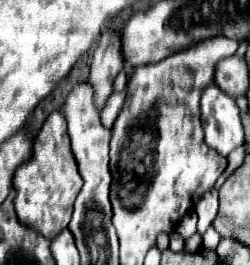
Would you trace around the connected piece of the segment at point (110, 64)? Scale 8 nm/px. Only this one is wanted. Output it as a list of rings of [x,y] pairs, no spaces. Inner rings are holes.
[[[109,29],[101,33],[101,39],[91,63],[91,75],[89,75],[91,85],[95,87],[95,103],[99,109],[103,107],[105,99],[113,91],[111,85],[115,75],[125,67],[123,51],[119,51],[119,47],[123,47],[119,43],[119,29]]]

